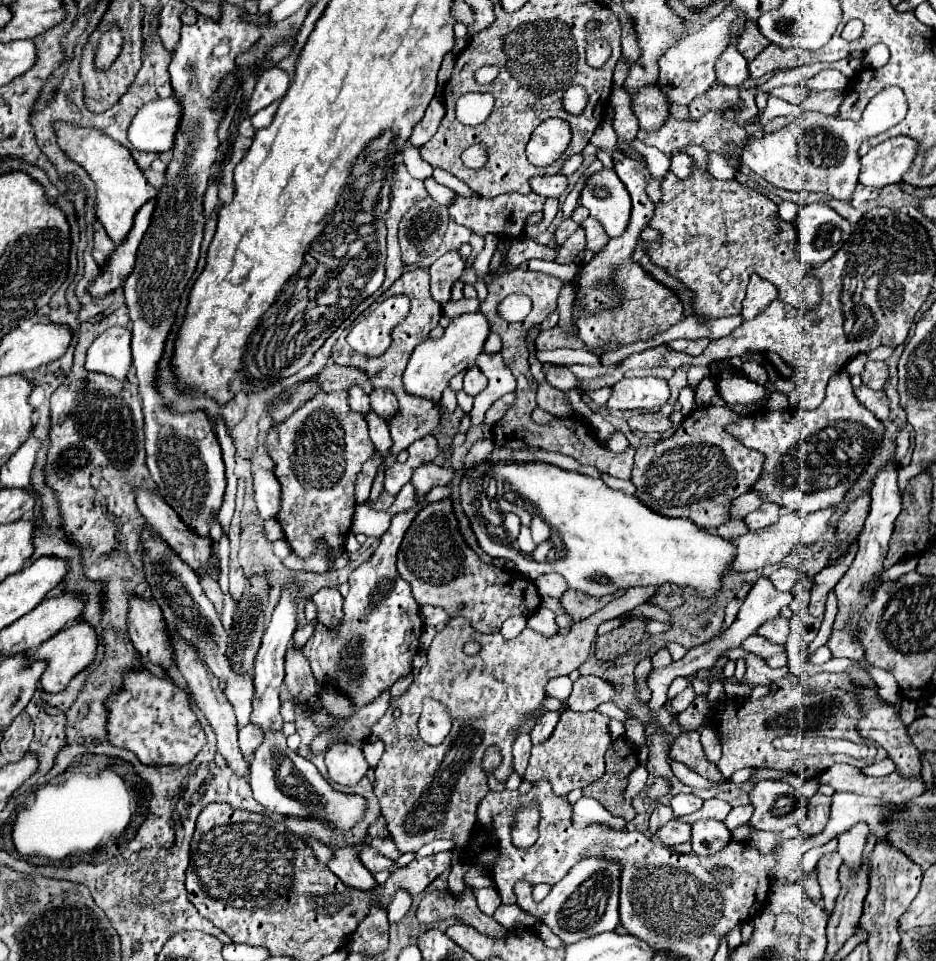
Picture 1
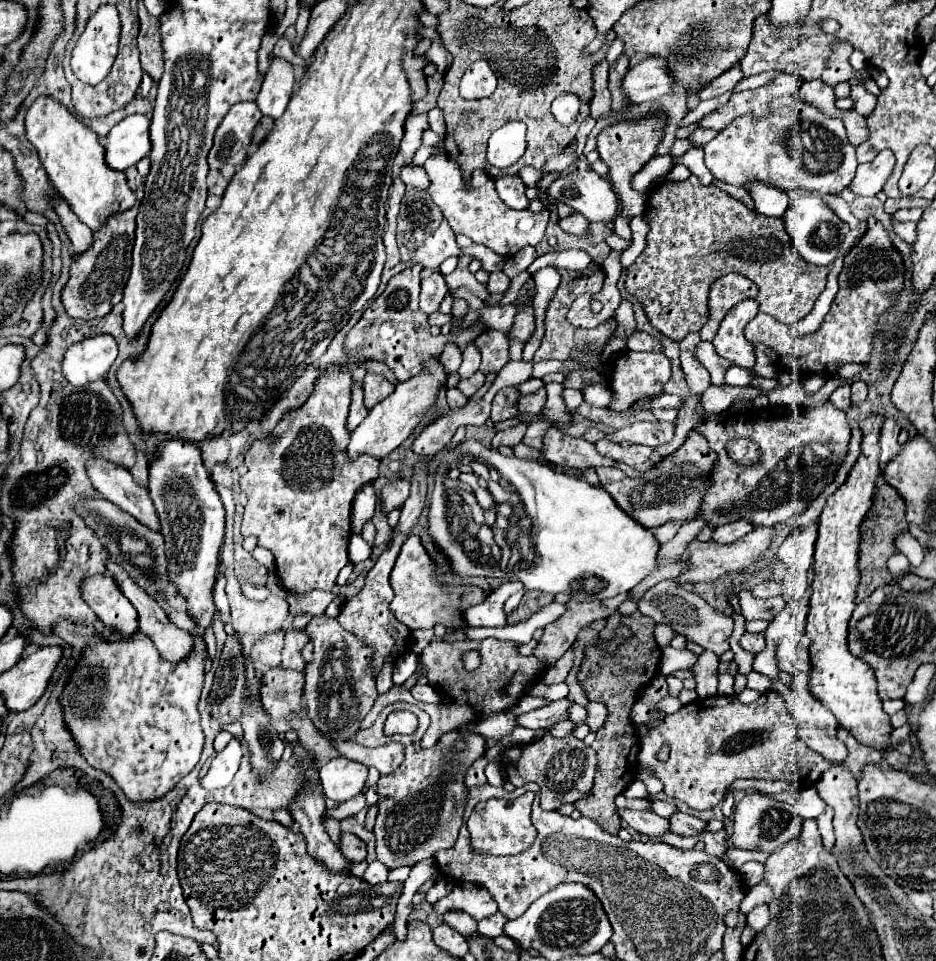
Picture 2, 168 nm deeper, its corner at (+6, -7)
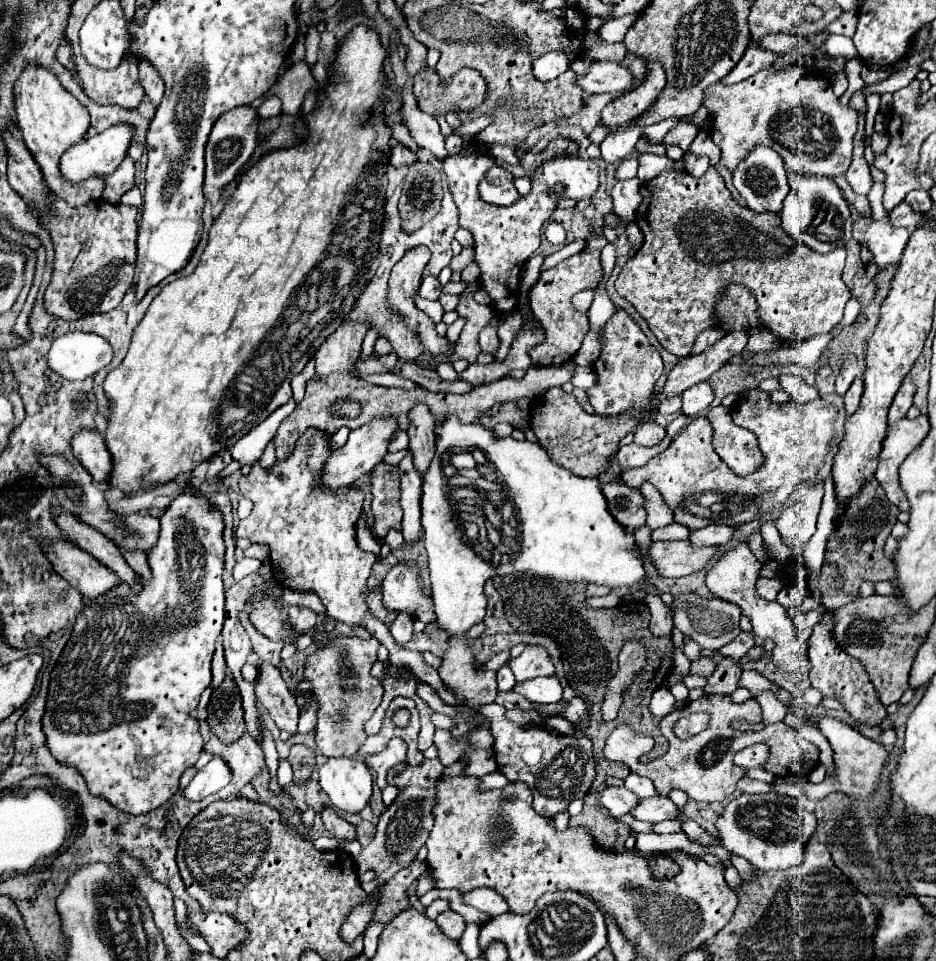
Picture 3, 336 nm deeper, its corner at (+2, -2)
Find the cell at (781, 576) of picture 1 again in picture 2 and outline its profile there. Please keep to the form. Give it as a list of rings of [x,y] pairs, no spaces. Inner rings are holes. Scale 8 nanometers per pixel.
[[[763,581],[763,583],[755,585],[755,587],[751,589],[751,593],[753,593],[755,597],[769,599],[769,597],[777,597],[777,595],[781,595],[781,593],[783,593],[783,585],[777,583],[777,581]]]

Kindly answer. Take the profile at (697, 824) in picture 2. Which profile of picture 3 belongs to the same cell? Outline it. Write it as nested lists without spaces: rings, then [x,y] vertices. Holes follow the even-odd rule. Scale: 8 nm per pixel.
[[[651,796],[651,798],[639,798],[637,806],[631,810],[631,816],[645,822],[661,822],[661,820],[673,820],[677,814],[677,806],[663,796]]]

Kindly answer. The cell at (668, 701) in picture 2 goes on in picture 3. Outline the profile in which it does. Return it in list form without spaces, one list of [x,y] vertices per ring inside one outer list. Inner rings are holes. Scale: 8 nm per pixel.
[[[661,686],[661,688],[657,688],[655,692],[653,692],[653,698],[651,698],[651,714],[655,716],[655,718],[663,718],[663,716],[667,716],[671,710],[673,710],[673,704],[675,704],[675,698],[673,698],[673,694],[669,692],[669,688],[667,686]]]

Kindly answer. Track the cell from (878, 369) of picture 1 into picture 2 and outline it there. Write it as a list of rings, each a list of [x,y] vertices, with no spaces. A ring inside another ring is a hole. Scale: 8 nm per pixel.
[[[853,381],[851,387],[853,387],[853,391],[851,391],[851,401],[853,401],[855,405],[863,403],[865,397],[867,397],[867,383],[865,383],[865,381]]]

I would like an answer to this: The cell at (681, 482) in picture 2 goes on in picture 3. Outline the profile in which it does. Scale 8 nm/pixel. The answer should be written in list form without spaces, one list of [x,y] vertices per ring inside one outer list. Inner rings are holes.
[[[603,484],[601,492],[607,500],[611,516],[625,526],[627,530],[635,530],[645,524],[645,508],[641,492],[625,486],[625,484]]]

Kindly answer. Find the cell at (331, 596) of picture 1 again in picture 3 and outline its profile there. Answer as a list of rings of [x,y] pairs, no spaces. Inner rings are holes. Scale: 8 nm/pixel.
[[[335,638],[321,646],[305,662],[305,680],[311,682],[311,692],[319,702],[319,722],[315,728],[315,742],[319,752],[327,758],[331,756],[353,756],[367,734],[363,730],[365,722],[373,716],[383,698],[383,686],[377,678],[369,674],[373,662],[377,660],[377,648],[381,644],[361,638]]]

